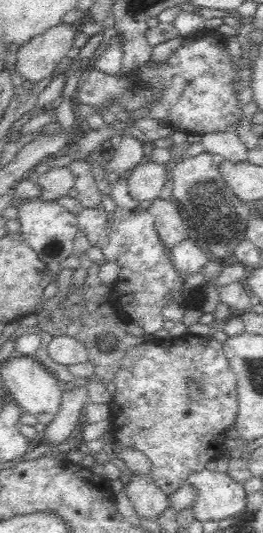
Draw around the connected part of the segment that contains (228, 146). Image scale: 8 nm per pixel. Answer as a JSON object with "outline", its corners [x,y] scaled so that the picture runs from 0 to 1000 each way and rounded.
{"outline":[[[890,242],[863,248],[779,251],[760,266],[779,283],[844,293],[863,302],[890,306],[939,302],[939,276],[909,261]]]}

